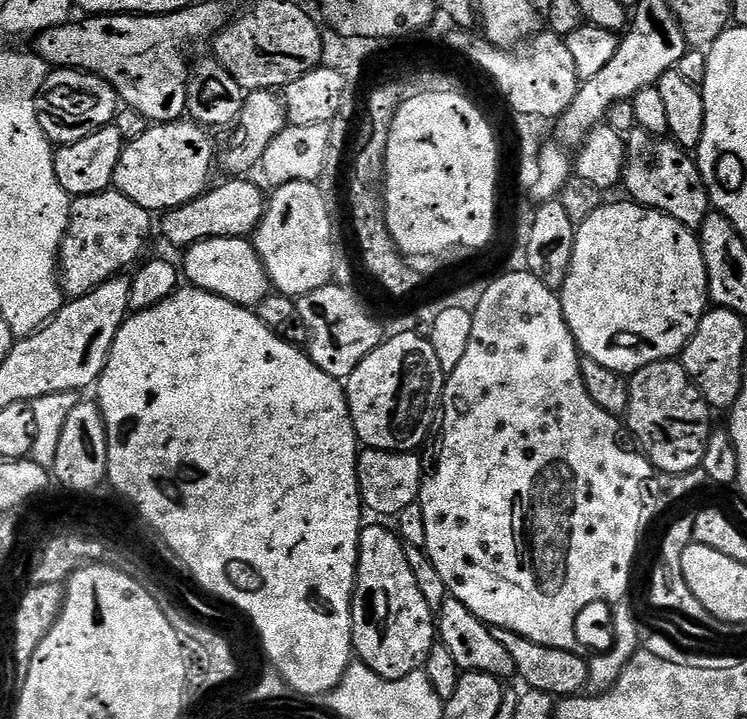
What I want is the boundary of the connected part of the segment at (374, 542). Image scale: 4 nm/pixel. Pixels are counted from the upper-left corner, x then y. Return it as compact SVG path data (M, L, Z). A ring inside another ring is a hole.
M372 522L369 526L360 529L360 545L358 546L358 566L356 567L356 585L354 586L354 594L352 595L352 647L355 655L358 657L359 663L364 664L370 670L374 670L374 674L378 674L387 680L401 680L406 678L406 674L411 672L419 672L423 669L426 658L430 654L430 650L438 643L438 624L434 619L434 609L426 602L426 598L422 598L422 590L418 590L418 581L414 578L414 570L410 570L410 562L406 562L406 554L404 553L404 541L400 539L395 531L392 532L388 528L383 528L383 523Z

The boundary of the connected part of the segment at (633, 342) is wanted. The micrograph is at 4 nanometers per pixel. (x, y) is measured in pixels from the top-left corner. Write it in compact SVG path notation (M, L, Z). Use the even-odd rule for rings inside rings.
M606 202L598 210L594 210L594 214L590 214L590 218L586 218L586 222L578 225L576 241L574 242L574 258L570 262L570 270L566 274L566 282L563 288L559 289L558 295L564 317L568 323L568 329L572 332L572 337L576 339L576 347L580 349L581 353L587 359L606 366L606 370L631 374L650 366L654 362L679 357L690 342L694 330L698 330L698 322L708 311L710 297L708 295L708 271L697 233L693 229L682 226L682 222L657 212L655 208L646 208L643 204L635 202L627 203L612 204L612 202Z

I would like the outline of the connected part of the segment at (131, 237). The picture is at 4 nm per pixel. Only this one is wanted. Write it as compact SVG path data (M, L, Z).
M109 190L75 197L58 261L60 289L65 297L85 296L102 282L117 279L123 268L131 269L141 259L140 251L151 228L153 231L154 220L149 212L121 192Z

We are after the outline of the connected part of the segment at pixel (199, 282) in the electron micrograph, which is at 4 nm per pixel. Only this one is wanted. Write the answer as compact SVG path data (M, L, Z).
M242 236L210 238L191 244L184 253L182 276L191 287L201 288L249 310L255 309L270 291L268 275L256 253L255 243Z

